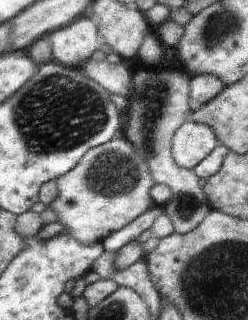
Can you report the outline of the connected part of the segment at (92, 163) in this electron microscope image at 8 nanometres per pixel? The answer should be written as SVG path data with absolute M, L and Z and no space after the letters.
M118 136L95 146L70 173L56 179L58 196L49 206L66 229L64 232L88 246L103 241L140 214L148 212L154 204L150 196L154 183L155 177L147 159L126 137Z

